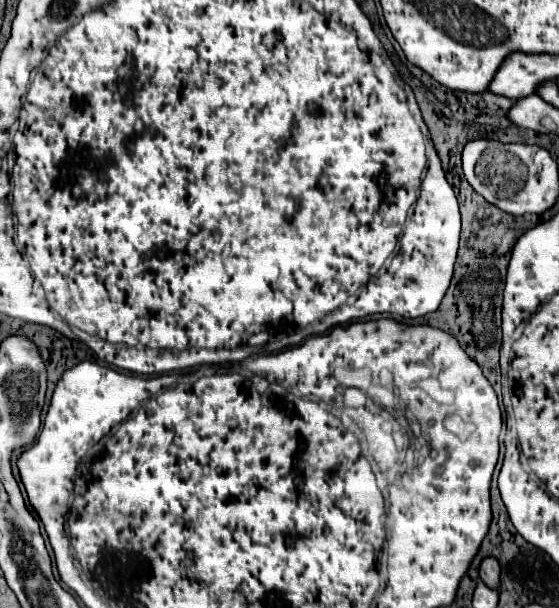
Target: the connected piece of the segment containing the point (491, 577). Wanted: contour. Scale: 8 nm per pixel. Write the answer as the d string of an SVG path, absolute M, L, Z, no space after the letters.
M484 558L480 564L480 580L488 586L498 590L500 588L500 566L496 558Z

